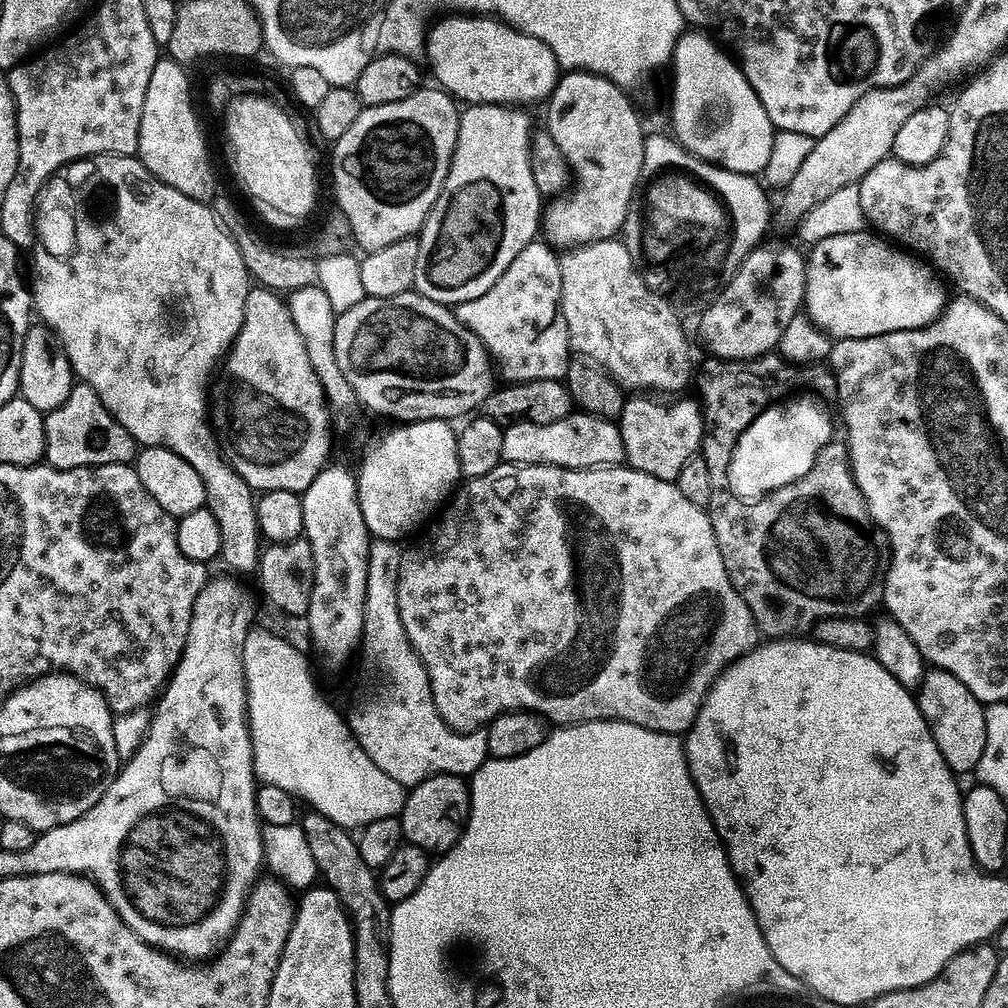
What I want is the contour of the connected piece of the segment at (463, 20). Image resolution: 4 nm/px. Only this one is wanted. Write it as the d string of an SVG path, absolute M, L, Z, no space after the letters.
M444 14L436 25L427 29L423 55L428 55L428 68L437 85L457 101L469 104L506 104L529 106L547 101L560 81L562 69L550 46L538 38L512 28L503 20L487 14Z

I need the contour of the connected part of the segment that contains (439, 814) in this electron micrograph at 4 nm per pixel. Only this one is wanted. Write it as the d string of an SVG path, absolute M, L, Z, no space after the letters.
M431 776L415 785L407 793L404 808L398 815L409 845L424 849L425 853L443 854L460 838L468 819L470 788L459 776Z

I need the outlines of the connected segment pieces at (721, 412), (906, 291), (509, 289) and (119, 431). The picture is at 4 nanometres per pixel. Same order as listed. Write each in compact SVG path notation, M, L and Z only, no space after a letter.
M779 354L749 360L708 358L701 368L699 365L694 384L695 387L700 387L698 399L700 407L704 410L704 441L700 443L700 452L706 466L710 466L710 474L716 482L727 477L732 451L738 438L773 404L779 404L801 390L811 390L817 397L828 402L837 399L836 376L831 367L823 363L811 366L792 364Z
M868 230L854 234L834 234L830 238L815 241L811 246L812 253L809 251L806 256L808 269L803 307L809 318L829 337L853 340L924 328L944 313L950 299L950 293L944 289L945 281L938 275L937 269L919 255Z
M537 238L506 266L502 278L498 278L486 294L455 305L454 311L458 322L465 324L484 343L505 381L564 380L568 374L570 349L566 318L562 318L560 309L561 294L562 274L557 249Z
M83 382L73 383L70 398L44 416L43 459L53 468L92 468L95 464L132 464L138 455L136 440L106 410L102 398Z

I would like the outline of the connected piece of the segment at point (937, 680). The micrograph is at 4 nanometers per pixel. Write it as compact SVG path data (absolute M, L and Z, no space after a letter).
M929 667L920 679L915 697L930 734L953 773L971 773L975 770L986 746L985 705L974 698L974 694L970 694L970 690L966 690L966 686L954 678L954 674L933 667Z

